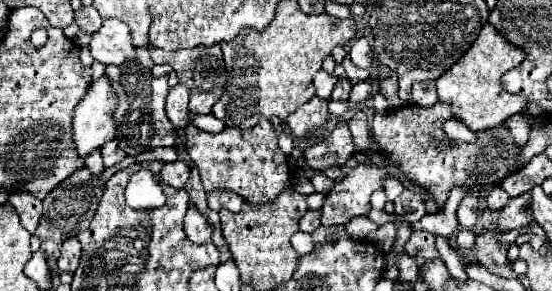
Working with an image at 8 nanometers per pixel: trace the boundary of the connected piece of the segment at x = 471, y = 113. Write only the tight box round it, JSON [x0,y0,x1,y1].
[434,25,526,131]

